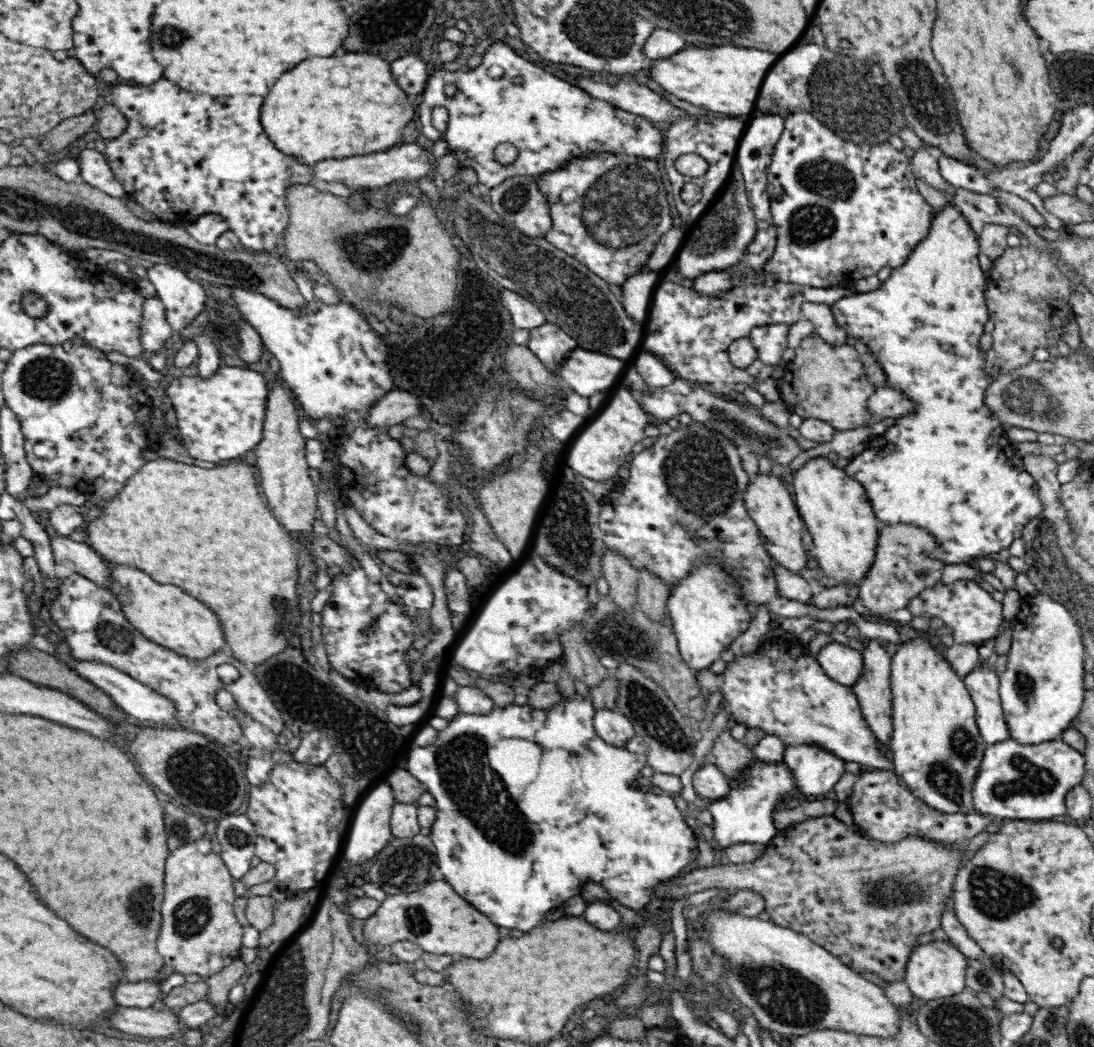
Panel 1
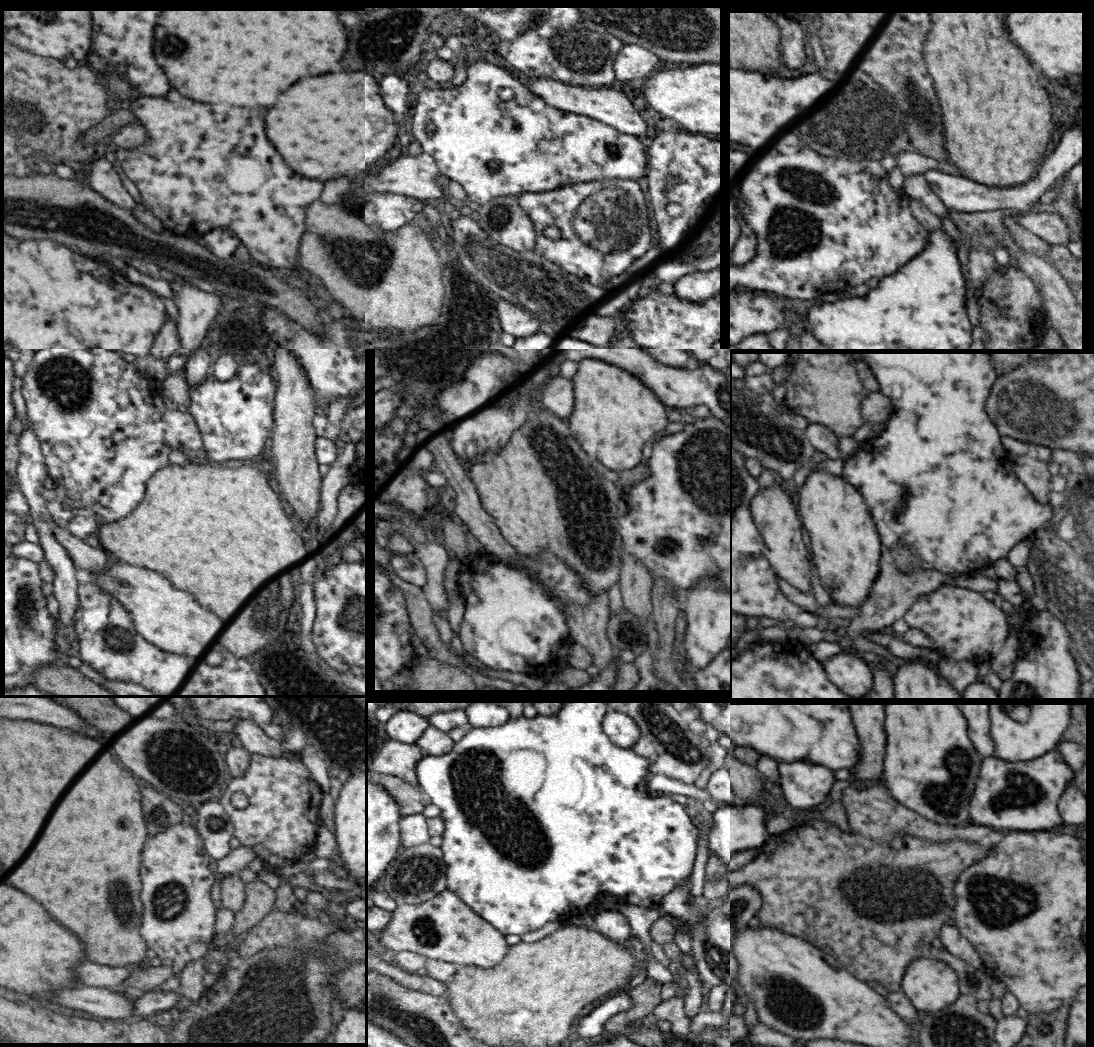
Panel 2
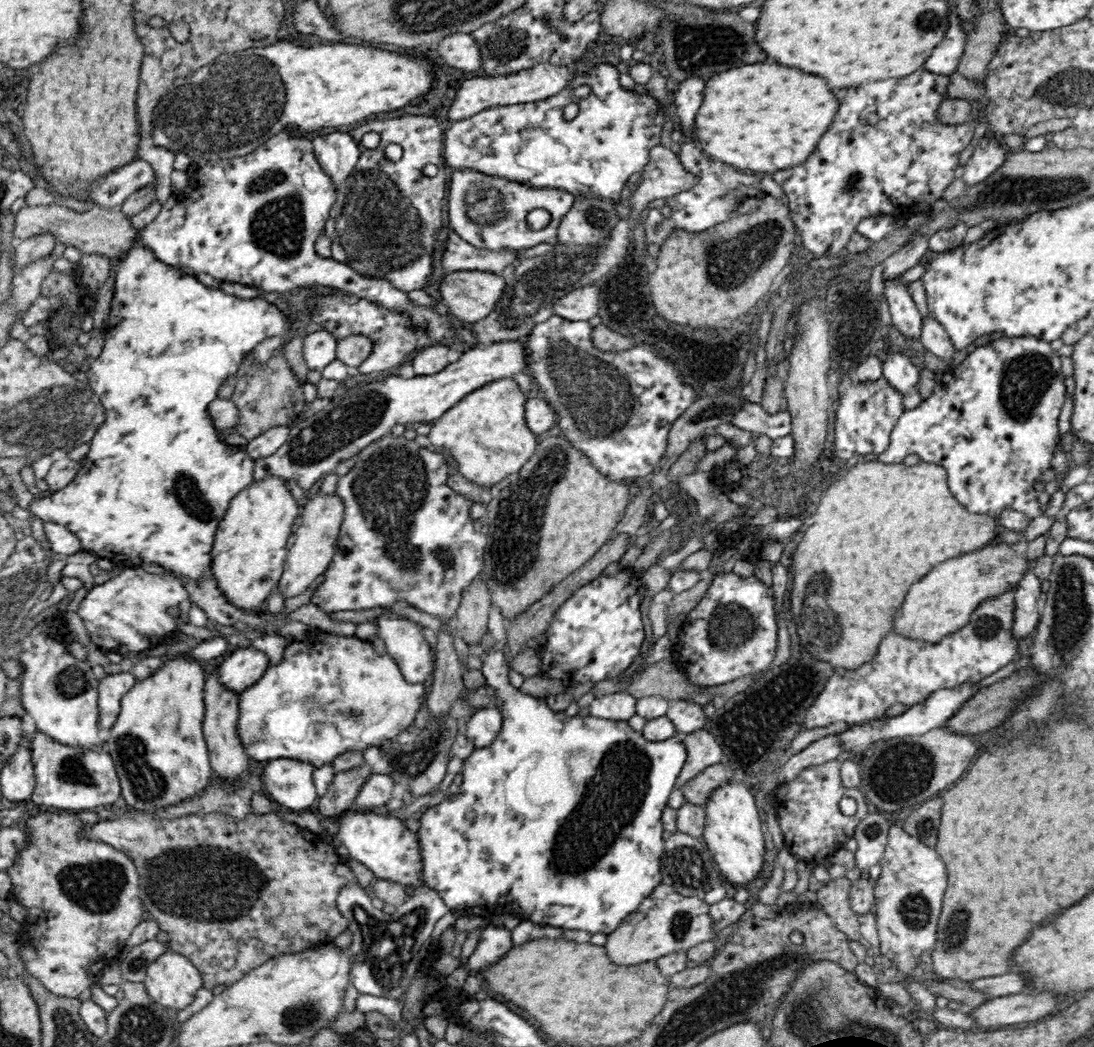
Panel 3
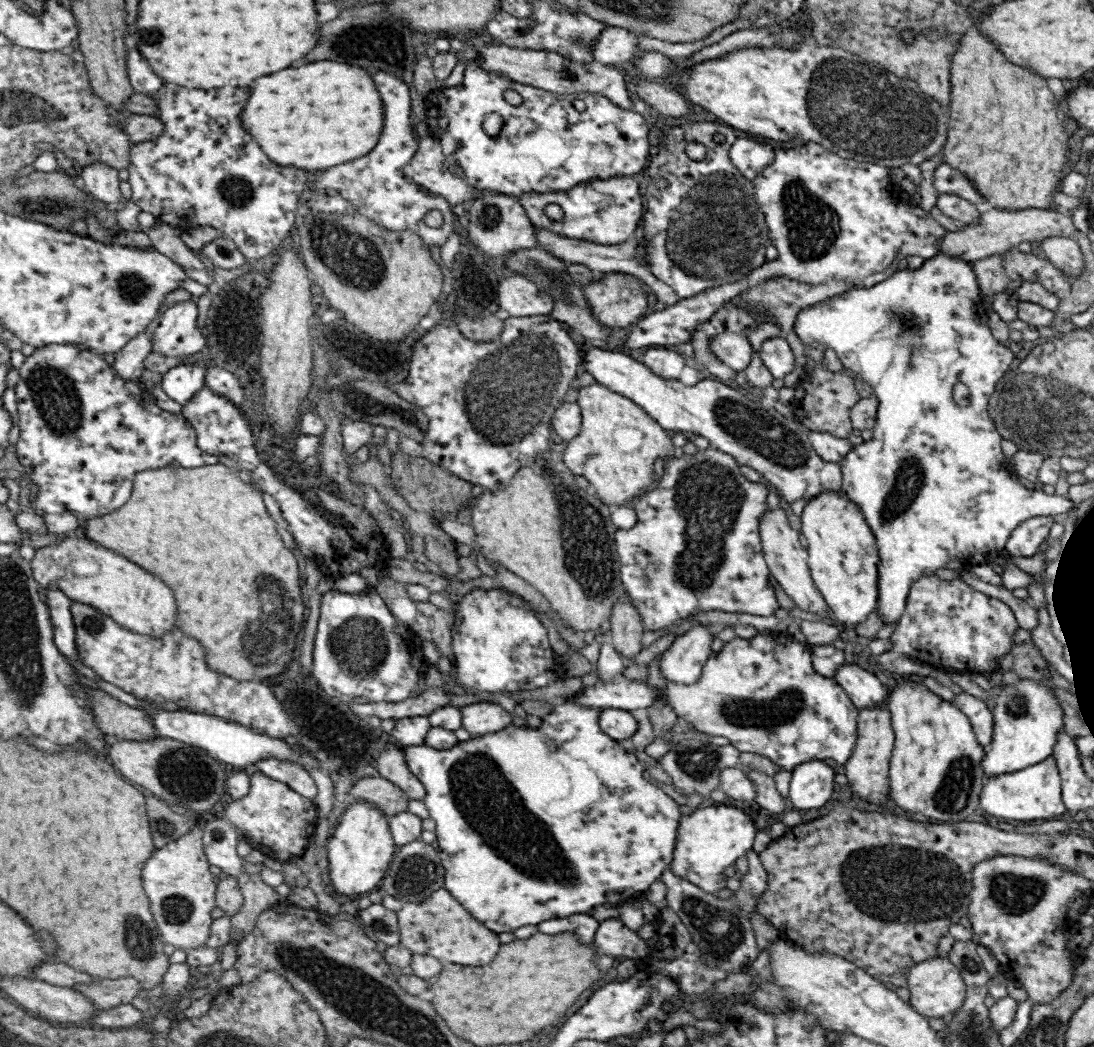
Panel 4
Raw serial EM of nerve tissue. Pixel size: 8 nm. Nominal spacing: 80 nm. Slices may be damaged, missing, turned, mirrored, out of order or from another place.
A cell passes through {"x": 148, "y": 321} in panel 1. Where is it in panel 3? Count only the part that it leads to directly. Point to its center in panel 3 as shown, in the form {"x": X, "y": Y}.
{"x": 933, "y": 338}

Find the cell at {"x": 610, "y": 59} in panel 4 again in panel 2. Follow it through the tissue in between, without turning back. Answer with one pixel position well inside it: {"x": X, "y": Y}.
{"x": 632, "y": 62}

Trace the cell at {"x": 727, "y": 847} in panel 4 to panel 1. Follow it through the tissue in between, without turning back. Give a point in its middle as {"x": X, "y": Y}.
{"x": 745, "y": 814}

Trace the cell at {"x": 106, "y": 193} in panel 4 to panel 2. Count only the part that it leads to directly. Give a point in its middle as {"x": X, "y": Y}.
{"x": 104, "y": 179}

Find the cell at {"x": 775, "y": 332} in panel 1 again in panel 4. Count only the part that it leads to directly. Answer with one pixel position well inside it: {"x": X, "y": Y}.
{"x": 776, "y": 354}

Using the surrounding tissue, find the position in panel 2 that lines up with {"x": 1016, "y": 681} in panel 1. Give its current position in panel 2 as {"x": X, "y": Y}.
{"x": 1020, "y": 691}

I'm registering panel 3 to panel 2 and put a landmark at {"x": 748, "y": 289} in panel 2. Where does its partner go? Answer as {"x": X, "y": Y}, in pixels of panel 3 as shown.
{"x": 322, "y": 286}

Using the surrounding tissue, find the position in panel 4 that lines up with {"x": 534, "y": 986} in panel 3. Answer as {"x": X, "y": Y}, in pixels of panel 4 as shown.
{"x": 573, "y": 976}

